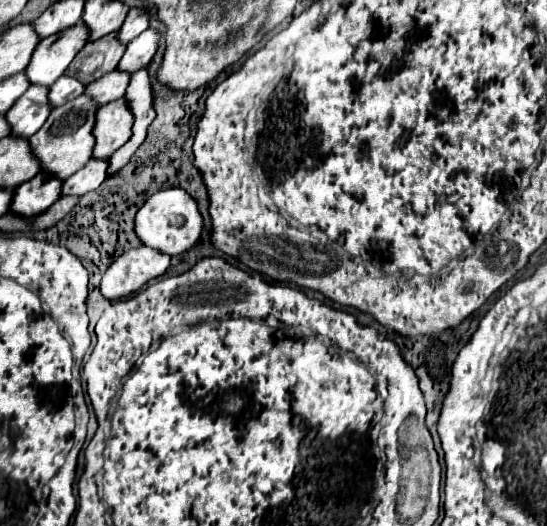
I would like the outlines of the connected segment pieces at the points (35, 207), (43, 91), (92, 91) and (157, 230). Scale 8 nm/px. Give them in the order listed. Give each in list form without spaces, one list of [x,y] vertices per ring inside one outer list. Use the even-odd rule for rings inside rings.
[[[40,172],[14,190],[12,208],[16,208],[16,212],[24,212],[24,216],[42,212],[48,208],[48,204],[54,204],[62,196],[62,184],[64,182],[60,178],[50,176],[48,172]]]
[[[32,84],[14,104],[14,108],[8,110],[6,120],[12,126],[14,136],[28,138],[32,132],[42,128],[48,112],[52,112],[52,104],[48,102],[48,88]]]
[[[112,70],[104,74],[100,80],[94,80],[86,86],[86,92],[98,102],[98,106],[108,104],[120,96],[126,94],[126,88],[130,84],[130,74],[122,70]]]
[[[168,188],[168,190],[160,190],[160,192],[152,194],[136,214],[138,238],[146,246],[156,248],[170,256],[180,256],[180,254],[188,252],[190,248],[194,248],[202,236],[202,228],[204,228],[204,220],[198,212],[198,204],[182,188]]]

